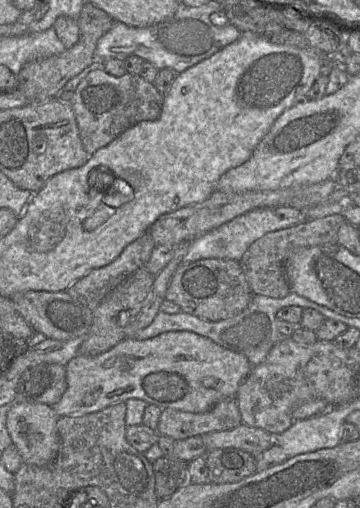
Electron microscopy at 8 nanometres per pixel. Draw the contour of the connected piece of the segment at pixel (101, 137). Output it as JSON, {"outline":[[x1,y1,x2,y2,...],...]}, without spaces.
{"outline":[[103,68,91,71,77,86,72,104,83,148,90,156,137,123,158,119,163,97,138,74,115,77]]}

